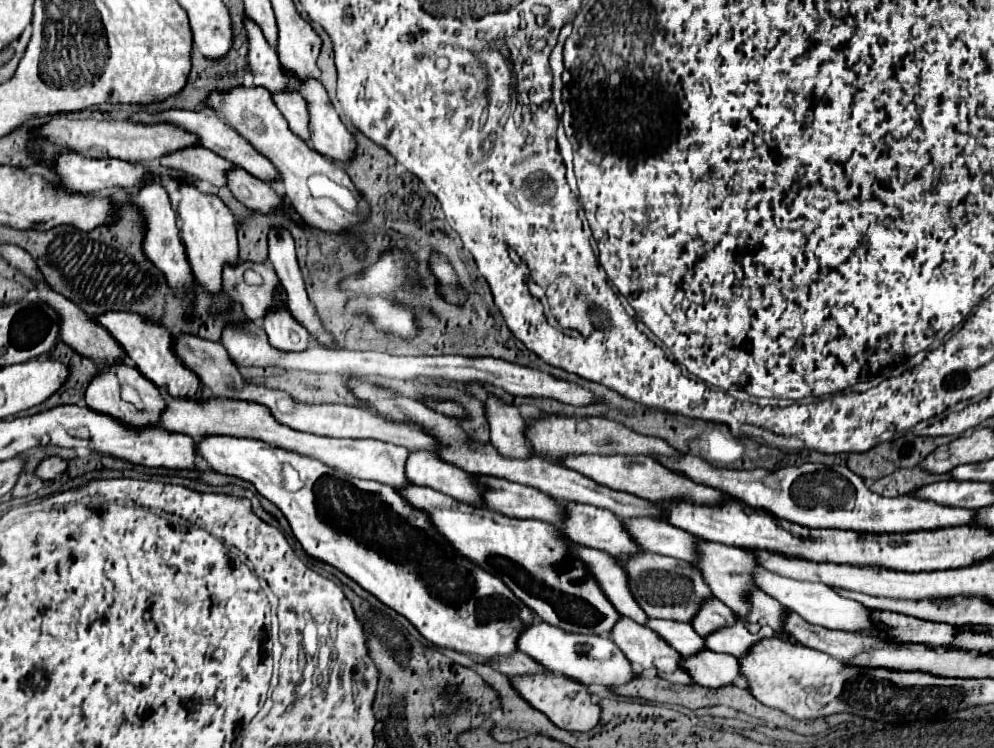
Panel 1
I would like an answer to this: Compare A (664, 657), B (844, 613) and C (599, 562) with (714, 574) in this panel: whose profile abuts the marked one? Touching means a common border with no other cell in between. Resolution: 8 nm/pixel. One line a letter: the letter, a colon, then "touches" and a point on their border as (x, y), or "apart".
A: apart
B: touches (753, 577)
C: apart

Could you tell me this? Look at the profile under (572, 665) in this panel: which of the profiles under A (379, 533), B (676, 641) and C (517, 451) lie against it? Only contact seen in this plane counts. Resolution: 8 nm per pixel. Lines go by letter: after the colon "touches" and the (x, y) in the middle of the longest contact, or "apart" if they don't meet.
A: touches (521, 631)
B: apart
C: apart

